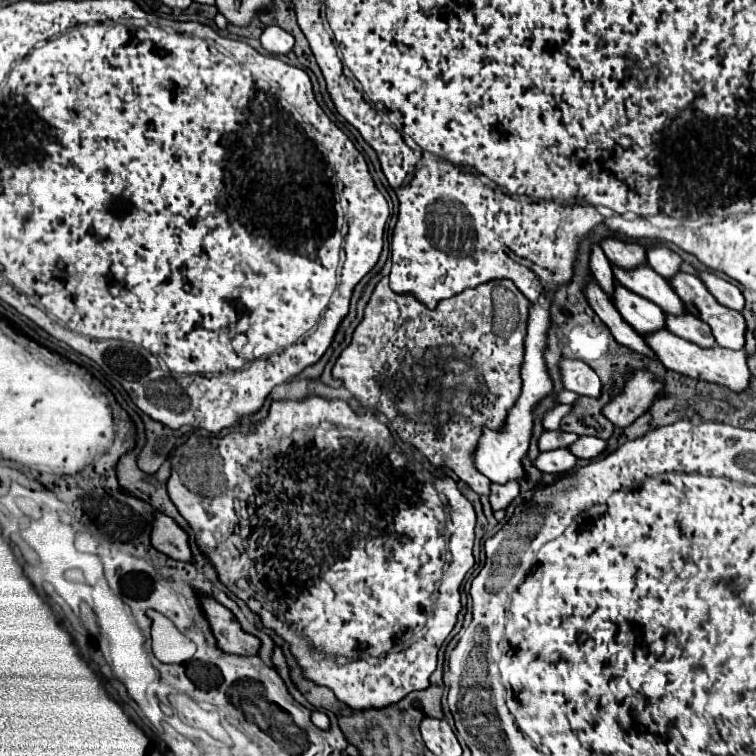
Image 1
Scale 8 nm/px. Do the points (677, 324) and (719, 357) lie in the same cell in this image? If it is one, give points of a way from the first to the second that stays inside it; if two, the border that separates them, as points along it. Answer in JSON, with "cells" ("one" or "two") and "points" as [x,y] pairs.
{"cells":"two","points":[[665,327],[670,332],[676,334],[676,336],[685,338],[688,342],[698,344],[702,348],[711,348],[716,344]]}

